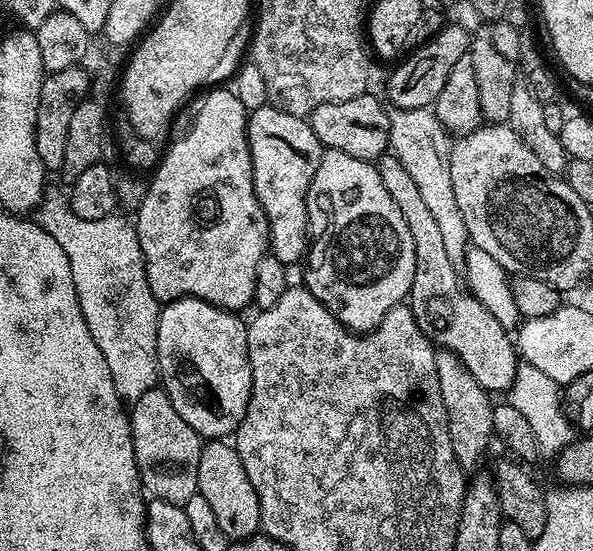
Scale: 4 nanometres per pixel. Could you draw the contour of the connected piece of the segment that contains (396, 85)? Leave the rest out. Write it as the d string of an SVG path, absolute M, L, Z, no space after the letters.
M455 25L447 26L435 39L428 40L419 51L412 52L413 50L411 50L397 64L399 67L391 73L390 80L386 83L387 96L385 95L385 98L387 100L390 98L394 102L395 108L420 109L433 105L436 97L440 97L440 89L444 89L444 81L448 81L448 73L452 73L456 61L460 61L460 57L468 54L472 38L471 32Z

